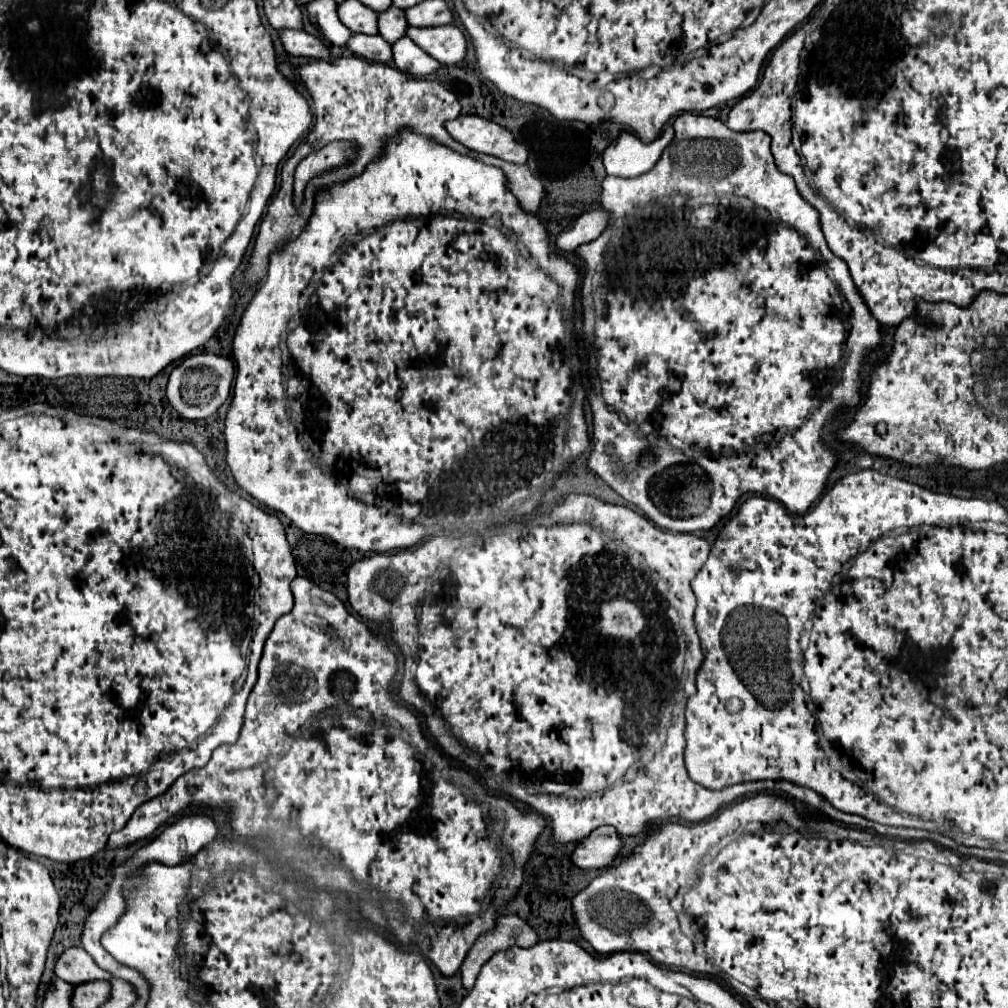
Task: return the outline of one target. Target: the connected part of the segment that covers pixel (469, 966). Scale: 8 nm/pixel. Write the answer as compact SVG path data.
M502 914L496 918L496 926L488 932L484 932L474 946L470 948L460 972L462 972L462 982L466 990L472 990L480 968L496 954L498 950L506 950L510 946L534 946L538 942L536 932L518 916Z

